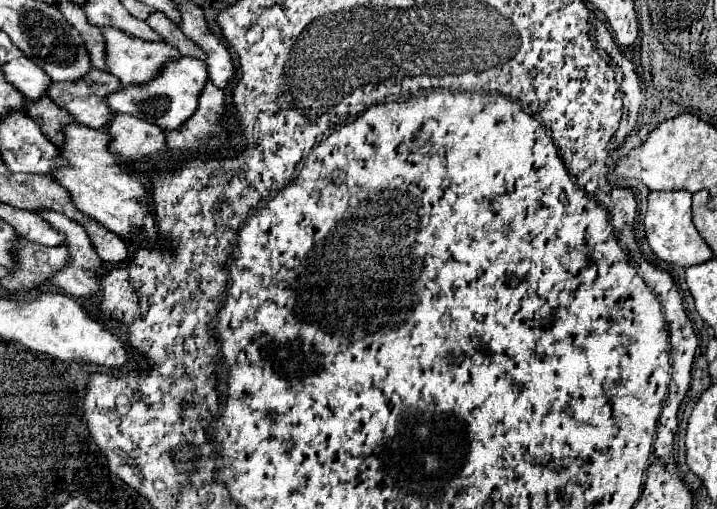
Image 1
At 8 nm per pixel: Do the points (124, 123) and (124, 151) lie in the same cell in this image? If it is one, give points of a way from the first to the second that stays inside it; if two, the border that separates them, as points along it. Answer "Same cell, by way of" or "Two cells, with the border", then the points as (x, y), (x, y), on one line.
Same cell, by way of (120, 129)

